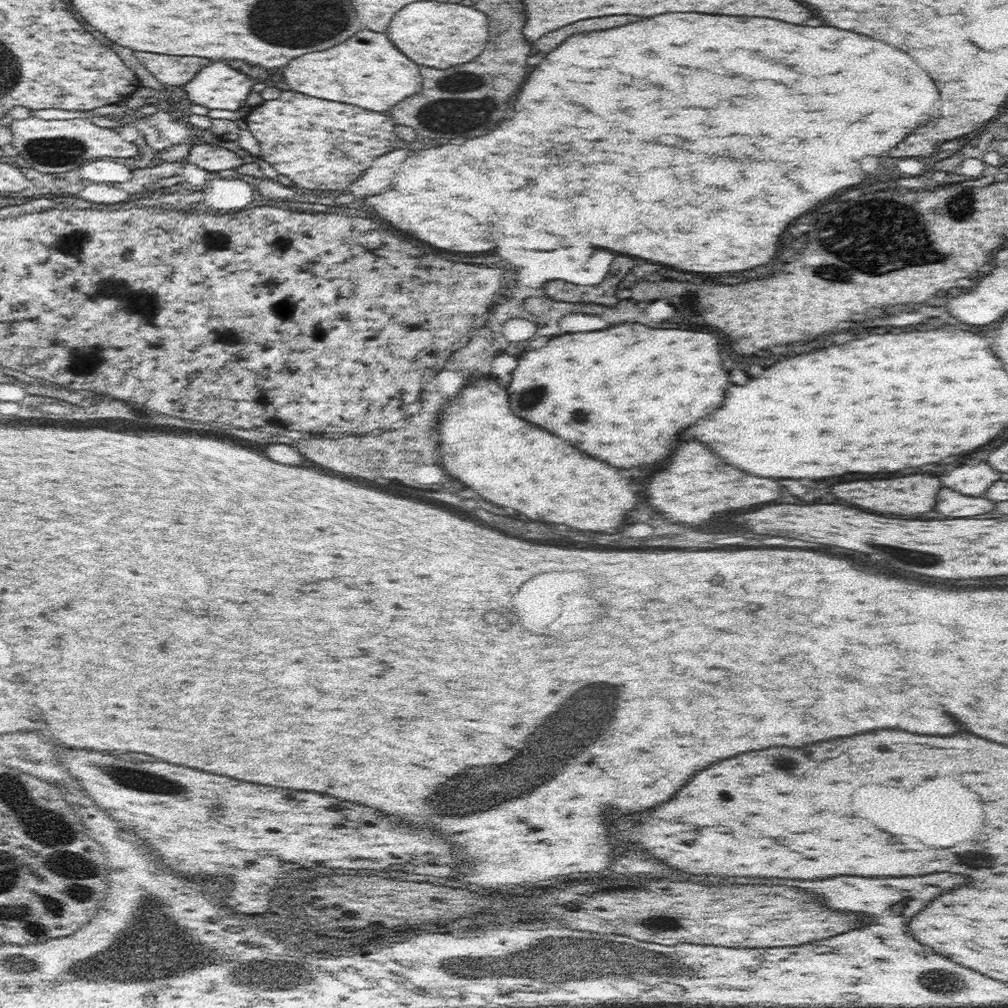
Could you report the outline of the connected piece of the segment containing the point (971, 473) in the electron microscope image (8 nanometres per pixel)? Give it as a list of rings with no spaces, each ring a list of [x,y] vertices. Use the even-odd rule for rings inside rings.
[[[986,462],[976,466],[958,466],[940,480],[946,488],[952,488],[964,496],[983,496],[986,489],[1002,478],[1001,472],[992,470]]]

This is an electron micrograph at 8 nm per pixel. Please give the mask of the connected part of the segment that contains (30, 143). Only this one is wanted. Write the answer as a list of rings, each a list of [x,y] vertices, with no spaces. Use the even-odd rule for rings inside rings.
[[[37,117],[14,119],[9,125],[12,146],[17,150],[18,162],[46,174],[60,174],[79,169],[95,159],[125,160],[136,156],[138,147],[120,137],[120,132],[98,127],[86,118],[44,120]]]

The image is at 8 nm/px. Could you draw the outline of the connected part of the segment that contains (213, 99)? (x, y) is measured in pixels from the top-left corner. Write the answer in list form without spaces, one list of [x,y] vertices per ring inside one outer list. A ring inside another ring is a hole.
[[[224,62],[202,68],[189,83],[181,88],[186,92],[185,103],[206,106],[209,110],[236,112],[240,101],[246,100],[255,80],[244,73],[230,68]]]

